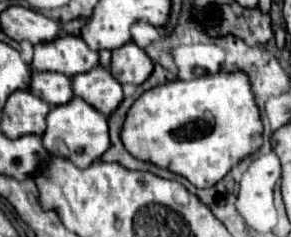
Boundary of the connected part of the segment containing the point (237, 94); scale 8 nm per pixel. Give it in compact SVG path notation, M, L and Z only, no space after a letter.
M243 72L155 86L133 102L121 126L121 142L131 156L187 178L195 188L215 186L241 158L259 150L261 134L259 108Z

